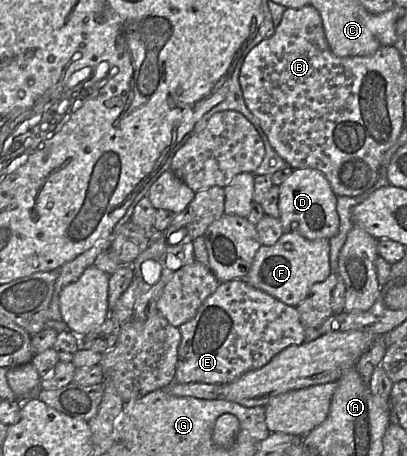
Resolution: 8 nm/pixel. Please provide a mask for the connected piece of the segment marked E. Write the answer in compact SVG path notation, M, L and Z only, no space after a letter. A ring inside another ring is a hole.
M244 279L220 282L215 292L202 303L195 316L179 326L181 343L178 349L175 382L231 383L245 373L261 368L285 348L302 344L305 329L297 308L251 286Z

